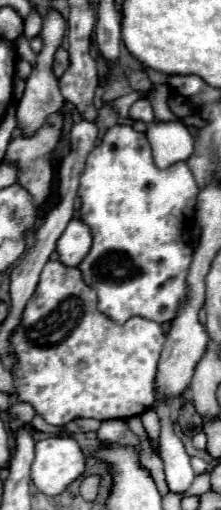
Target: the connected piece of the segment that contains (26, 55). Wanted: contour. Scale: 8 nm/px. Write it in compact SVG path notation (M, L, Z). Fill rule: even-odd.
M22 35L22 37L18 39L18 55L20 55L20 59L30 61L32 65L36 63L36 53L30 49L30 43L28 43L28 37L26 37L26 35Z

